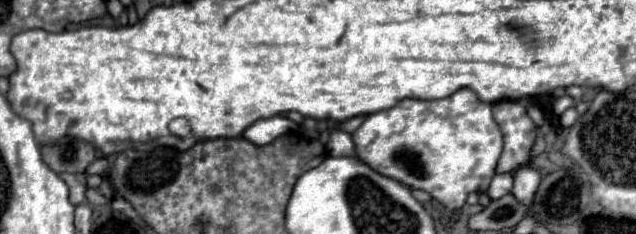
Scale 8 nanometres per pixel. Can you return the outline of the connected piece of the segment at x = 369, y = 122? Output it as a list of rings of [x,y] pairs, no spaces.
[[[459,89],[451,97],[437,99],[437,101],[403,99],[391,109],[367,115],[363,125],[351,137],[361,161],[365,161],[369,167],[373,167],[377,173],[385,177],[427,191],[433,199],[441,201],[447,209],[463,207],[471,191],[489,187],[495,175],[493,167],[503,149],[501,129],[493,119],[491,105],[477,99],[477,95],[469,89]]]

